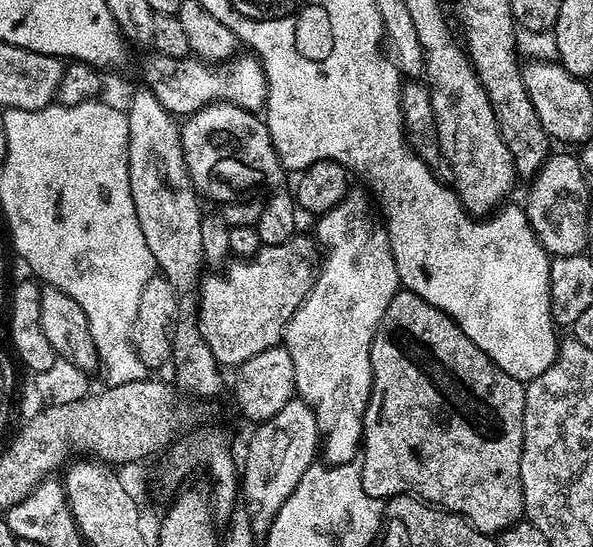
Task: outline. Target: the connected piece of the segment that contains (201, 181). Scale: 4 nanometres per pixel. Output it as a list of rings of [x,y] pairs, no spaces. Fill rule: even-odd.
[[[228,102],[204,105],[198,113],[188,114],[181,125],[181,142],[198,194],[216,203],[234,200],[233,189],[253,189],[283,169],[264,120],[256,112]]]

